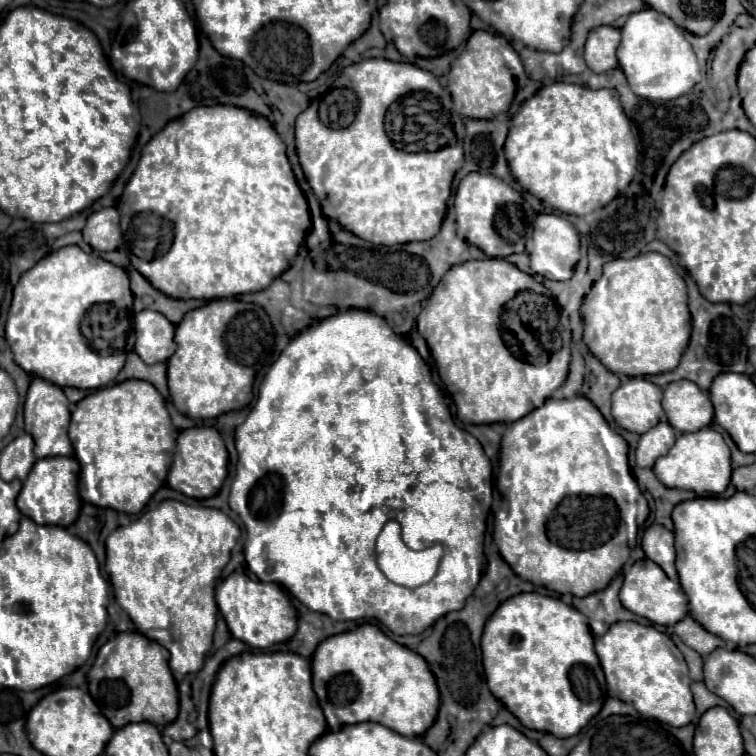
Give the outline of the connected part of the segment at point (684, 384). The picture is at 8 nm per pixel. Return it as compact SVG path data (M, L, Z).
M678 380L666 386L662 408L668 422L678 432L698 432L712 424L714 408L708 392L700 390L690 380Z

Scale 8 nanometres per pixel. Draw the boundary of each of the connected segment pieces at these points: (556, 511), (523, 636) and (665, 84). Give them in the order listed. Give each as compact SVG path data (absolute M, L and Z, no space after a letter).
M576 396L576 398L570 398L570 400L556 400L556 398L548 398L540 408L536 408L534 412L530 412L530 414L526 414L524 418L520 418L520 420L516 420L516 422L512 422L512 424L508 424L508 428L506 428L506 432L504 432L504 436L502 436L501 448L500 448L500 472L496 481L496 487L499 491L499 494L502 498L500 509L495 513L494 516L494 530L493 530L493 538L494 542L496 542L496 546L498 546L498 550L500 550L500 554L502 554L502 558L510 564L510 568L522 578L522 580L528 580L528 582L532 582L532 584L536 584L536 586L546 586L548 590L554 590L554 592L558 592L558 594L572 594L572 596L578 596L578 598L582 598L582 596L590 596L590 594L594 594L594 592L598 592L598 590L604 590L608 584L610 584L610 580L614 578L614 574L624 566L624 562L626 562L629 558L630 552L637 545L637 534L640 527L644 524L644 519L649 516L649 506L647 500L644 497L643 492L640 490L637 481L633 475L633 469L639 467L631 467L628 463L628 444L614 432L614 430L609 426L606 420L604 420L604 416L600 414L600 410L588 400L588 398L584 398L584 396Z
M536 592L504 600L482 634L482 664L490 692L532 730L570 738L602 708L606 680L594 652L588 618L558 598Z
M646 8L630 14L620 32L622 42L616 56L622 72L626 74L628 86L636 96L646 100L674 100L700 82L700 66L694 50L684 38L684 30L668 16L656 12L654 8Z

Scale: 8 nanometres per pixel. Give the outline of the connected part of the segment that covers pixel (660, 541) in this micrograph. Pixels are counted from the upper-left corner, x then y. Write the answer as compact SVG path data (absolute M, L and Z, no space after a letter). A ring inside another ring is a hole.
M660 524L648 526L642 534L642 550L652 562L656 562L666 572L670 580L678 580L678 574L674 568L674 558L676 558L674 534L670 530L666 530Z

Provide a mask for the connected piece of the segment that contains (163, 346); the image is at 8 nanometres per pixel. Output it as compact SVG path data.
M142 310L134 316L134 334L136 354L146 364L166 362L168 356L176 350L174 342L176 326L156 310Z

